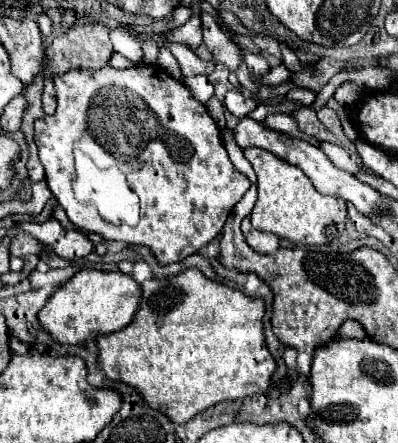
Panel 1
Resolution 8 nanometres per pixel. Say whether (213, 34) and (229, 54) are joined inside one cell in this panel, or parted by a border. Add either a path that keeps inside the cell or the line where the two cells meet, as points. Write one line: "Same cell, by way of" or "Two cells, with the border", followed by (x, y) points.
Same cell, by way of (221, 44)

